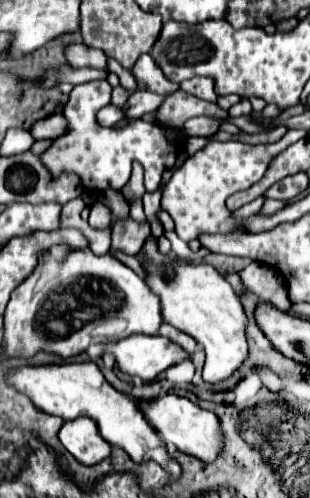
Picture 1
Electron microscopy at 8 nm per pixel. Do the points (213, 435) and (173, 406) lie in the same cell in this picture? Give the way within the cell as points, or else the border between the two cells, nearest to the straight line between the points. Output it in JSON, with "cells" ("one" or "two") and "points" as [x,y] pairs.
{"cells":"one","points":[[208,440]]}

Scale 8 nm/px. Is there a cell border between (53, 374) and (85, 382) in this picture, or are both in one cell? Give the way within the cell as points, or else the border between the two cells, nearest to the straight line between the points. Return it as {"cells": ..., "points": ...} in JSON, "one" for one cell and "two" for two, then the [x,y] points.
{"cells":"one","points":[[65,387]]}

